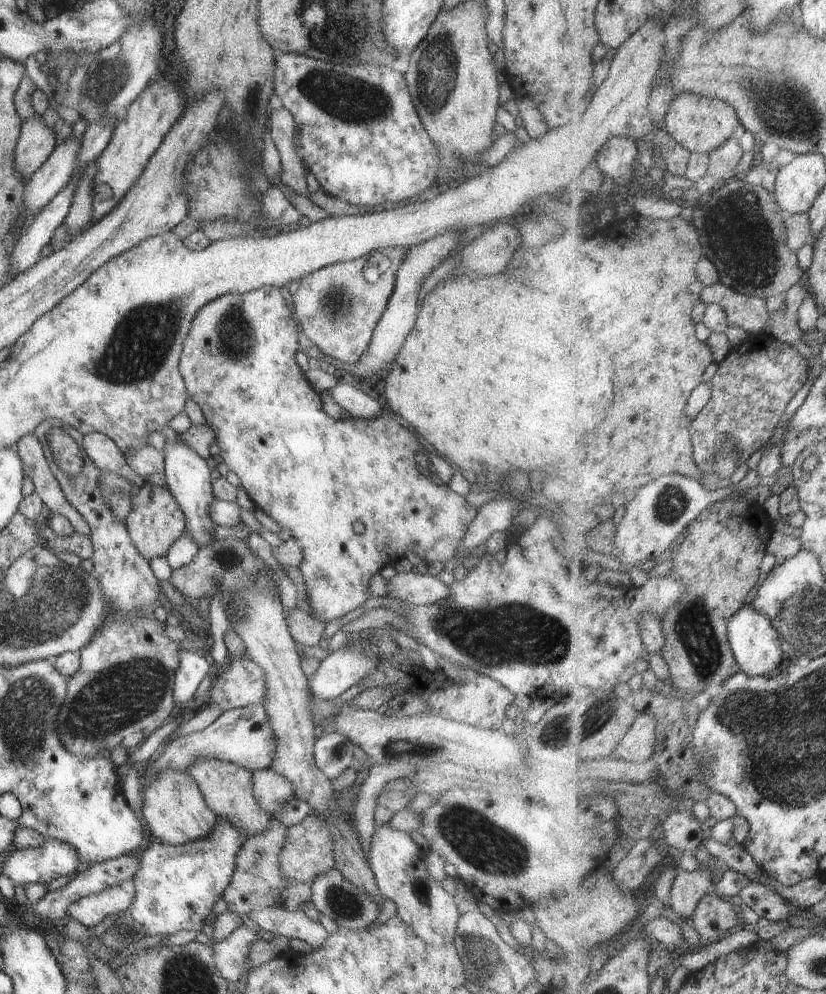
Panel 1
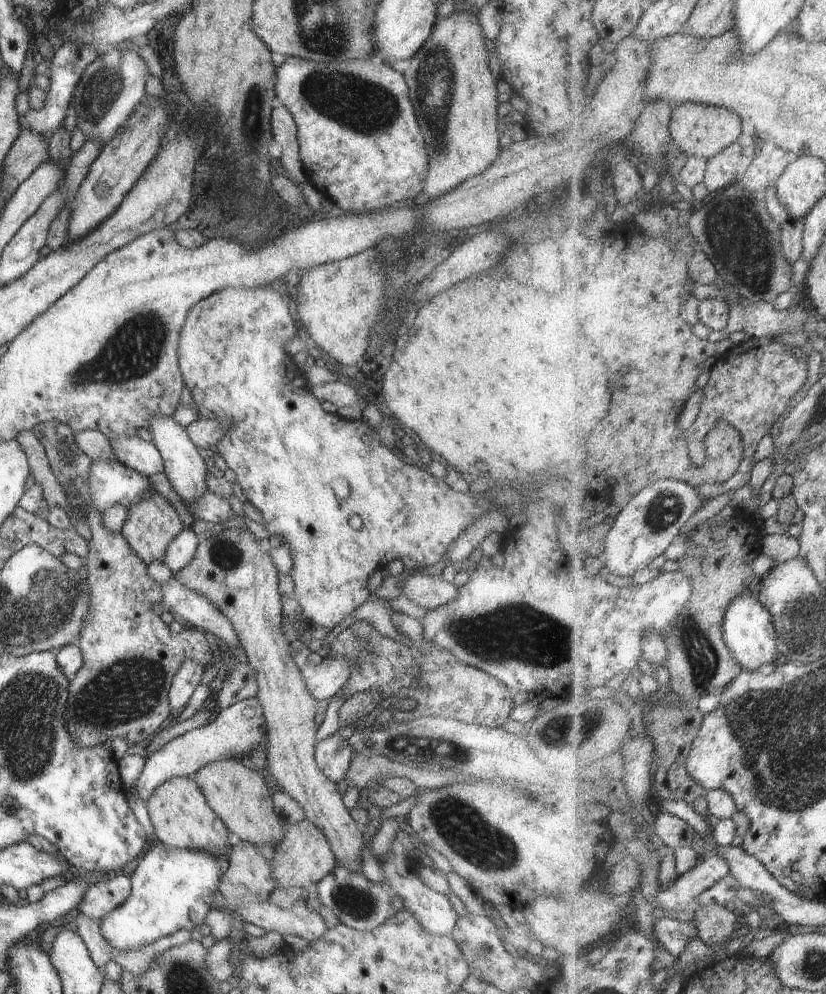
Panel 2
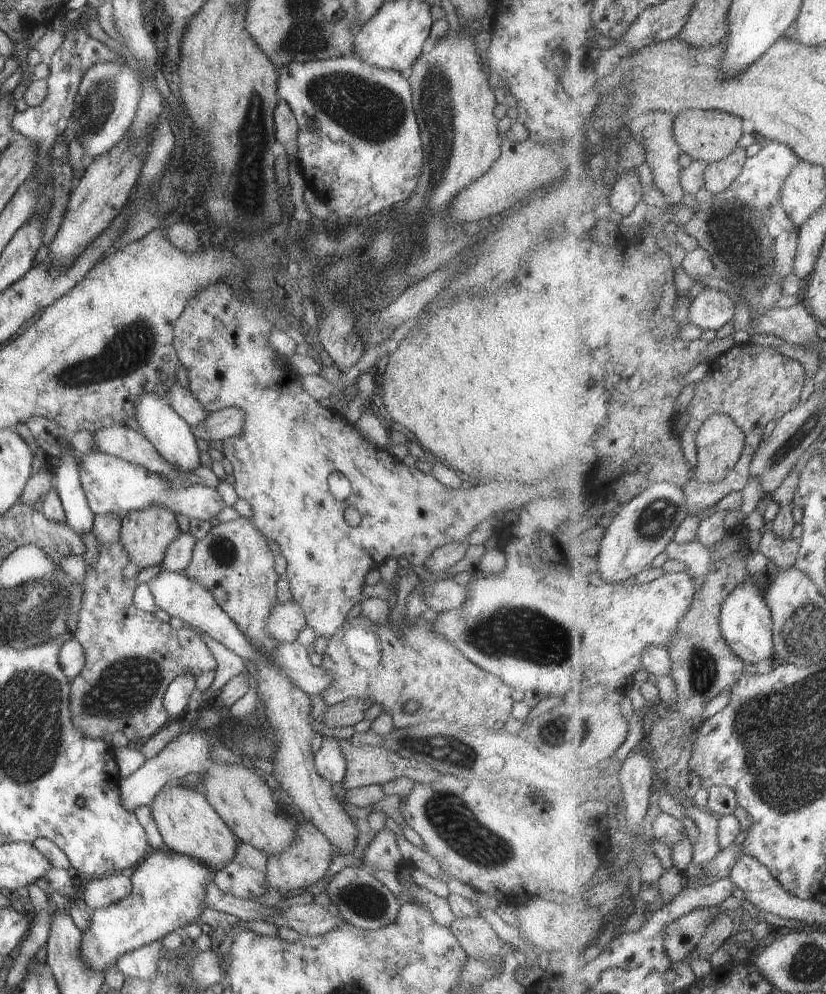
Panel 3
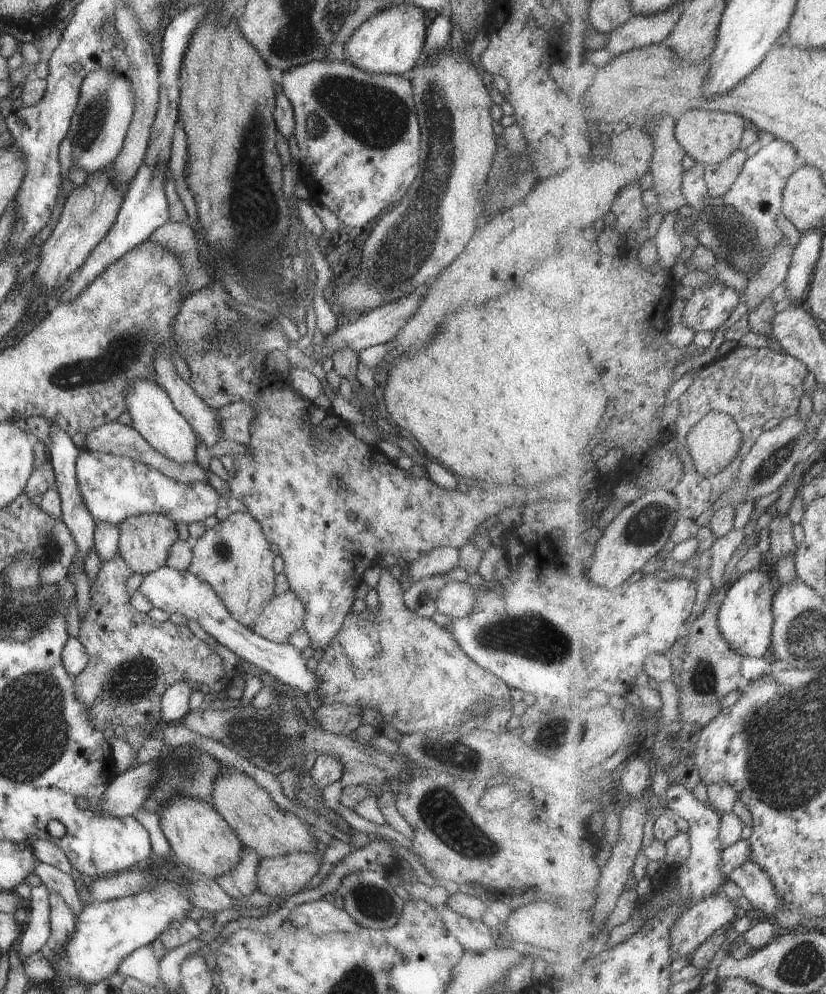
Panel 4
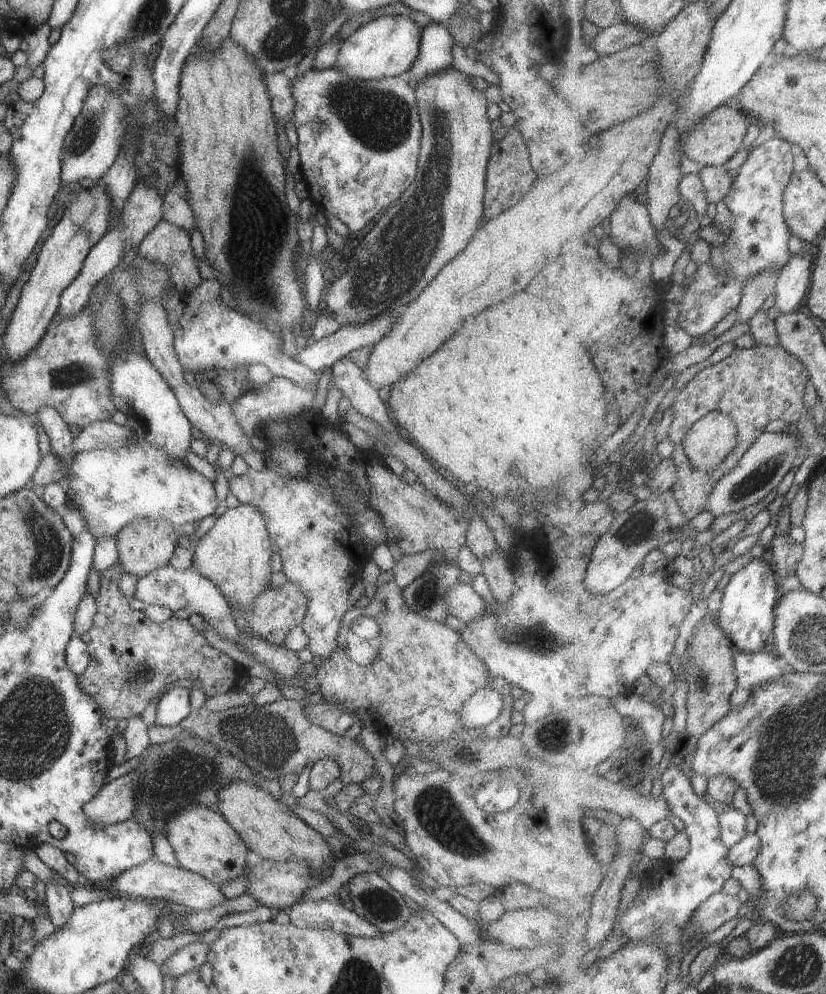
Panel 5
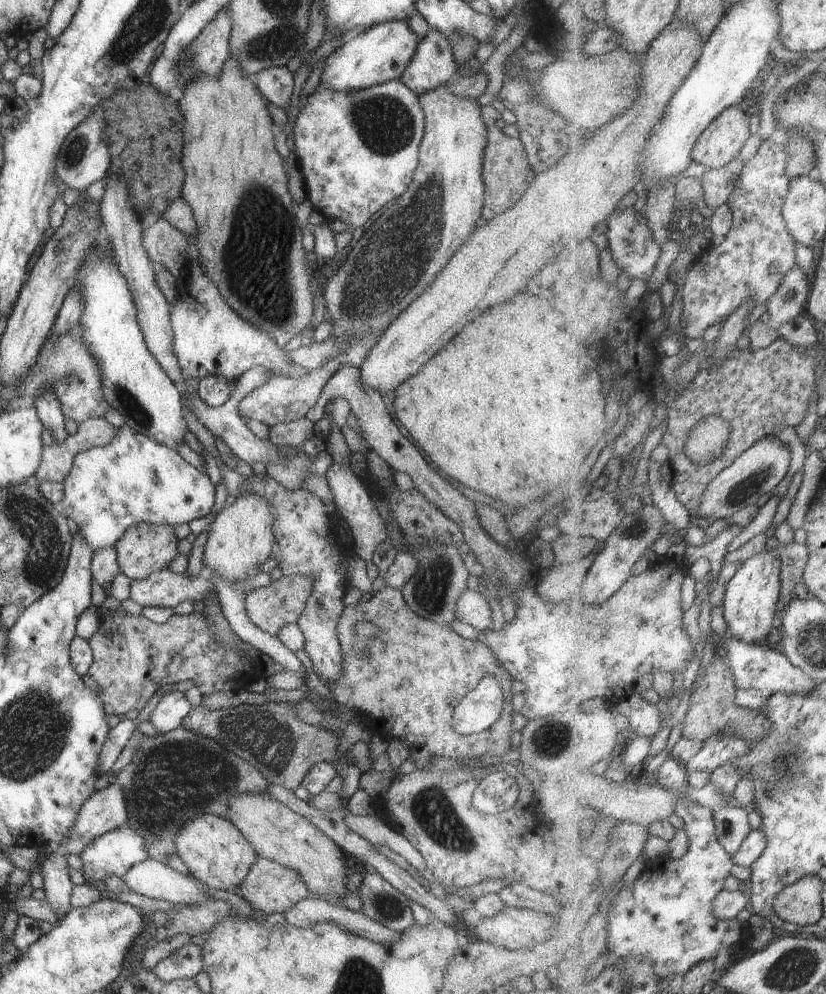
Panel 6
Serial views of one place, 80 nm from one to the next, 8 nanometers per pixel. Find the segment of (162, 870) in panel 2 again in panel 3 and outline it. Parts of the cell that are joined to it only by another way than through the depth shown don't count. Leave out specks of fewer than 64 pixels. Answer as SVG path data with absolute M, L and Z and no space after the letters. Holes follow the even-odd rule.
M162 848L156 852L151 852L139 862L129 872L132 880L132 891L122 900L113 902L103 908L95 908L89 913L89 928L81 932L81 942L79 942L79 960L89 966L89 970L105 972L107 966L117 965L118 959L127 953L132 953L141 946L151 942L161 940L166 934L175 931L177 928L187 926L187 924L199 922L200 913L203 911L203 896L205 896L205 886L211 883L213 871L209 870L205 864L201 864L195 858L189 858L185 854L175 854L175 852Z

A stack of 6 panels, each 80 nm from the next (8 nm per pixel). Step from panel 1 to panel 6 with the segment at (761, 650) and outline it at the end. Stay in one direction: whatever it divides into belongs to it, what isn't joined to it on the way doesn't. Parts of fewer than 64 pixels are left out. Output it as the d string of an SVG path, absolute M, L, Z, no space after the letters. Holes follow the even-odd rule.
M773 544L741 564L737 574L726 584L723 616L729 636L749 644L763 644L769 632L777 625L776 615L781 606L782 580L781 559Z

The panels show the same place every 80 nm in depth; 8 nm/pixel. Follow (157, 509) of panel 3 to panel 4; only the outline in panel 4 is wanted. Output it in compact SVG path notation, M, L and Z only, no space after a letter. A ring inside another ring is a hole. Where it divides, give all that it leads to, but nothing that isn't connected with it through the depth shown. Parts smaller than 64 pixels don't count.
M145 513L124 518L118 525L118 554L132 572L147 574L164 564L168 548L177 540L175 524L163 513Z

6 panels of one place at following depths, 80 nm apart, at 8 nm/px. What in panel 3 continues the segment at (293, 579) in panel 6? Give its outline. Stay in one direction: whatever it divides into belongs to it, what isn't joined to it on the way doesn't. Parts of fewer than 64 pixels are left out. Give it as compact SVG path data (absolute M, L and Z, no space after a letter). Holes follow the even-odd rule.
M292 600L275 604L265 618L265 630L269 638L277 643L291 643L297 638L299 630L306 627L306 621L301 606Z

